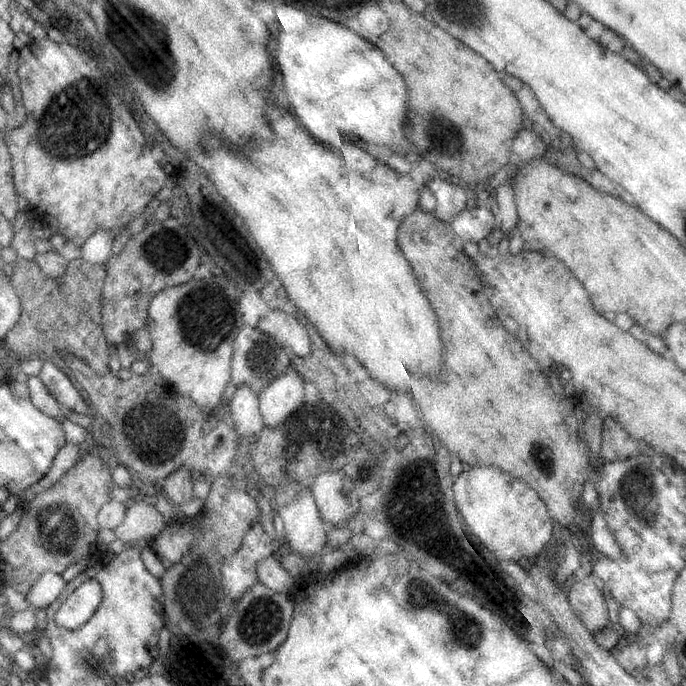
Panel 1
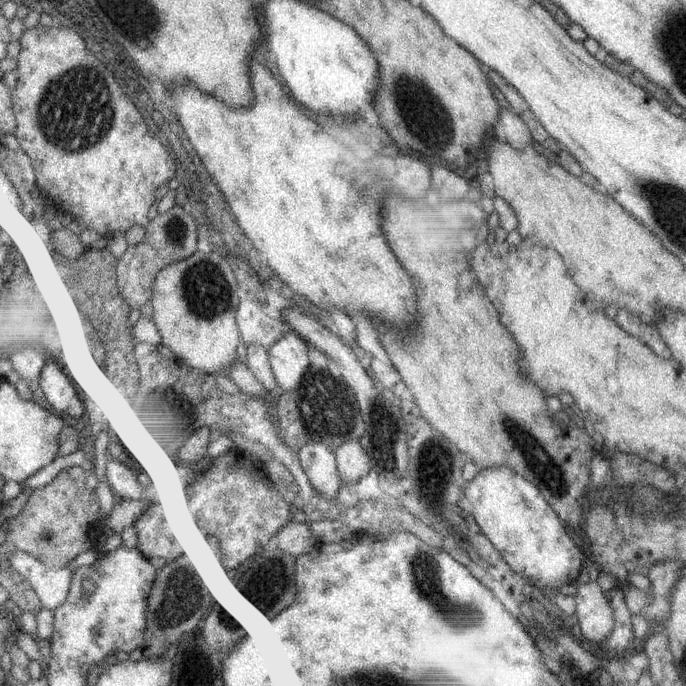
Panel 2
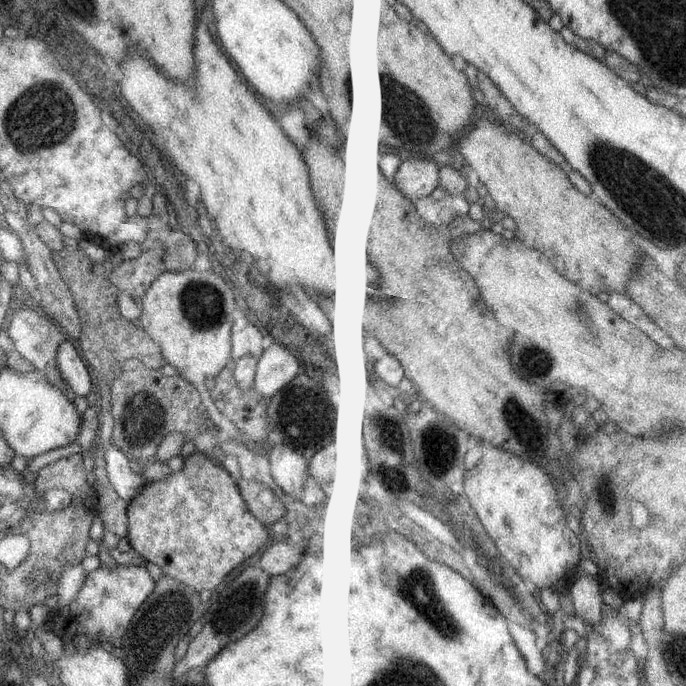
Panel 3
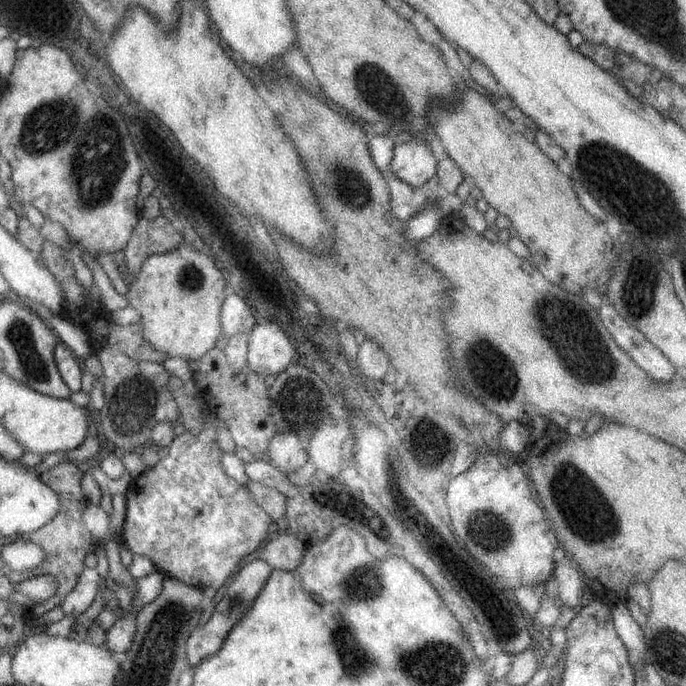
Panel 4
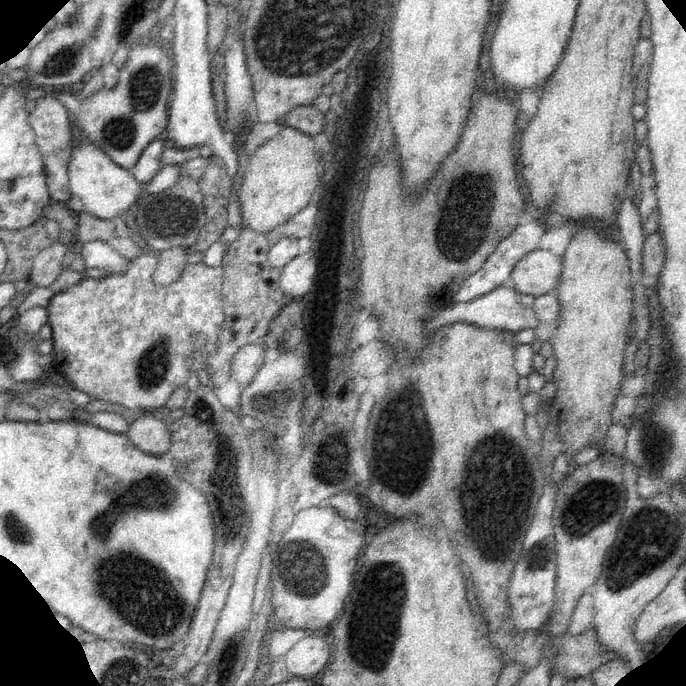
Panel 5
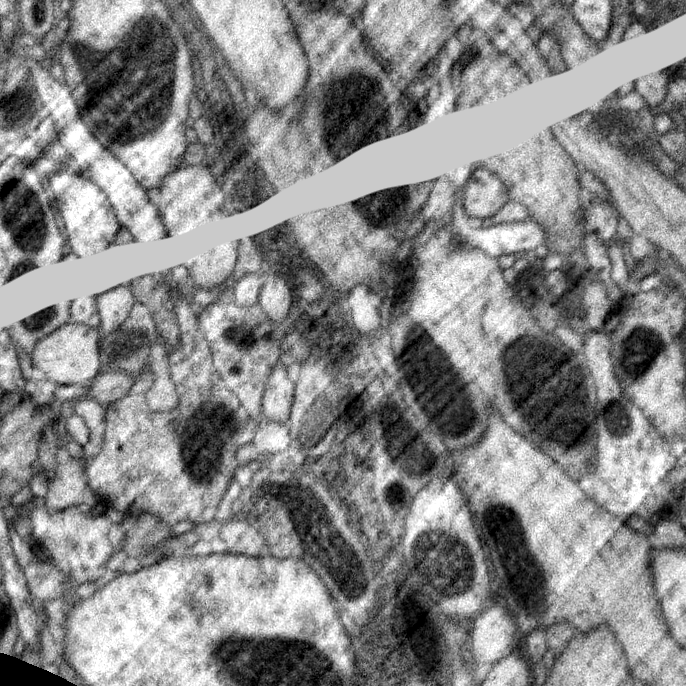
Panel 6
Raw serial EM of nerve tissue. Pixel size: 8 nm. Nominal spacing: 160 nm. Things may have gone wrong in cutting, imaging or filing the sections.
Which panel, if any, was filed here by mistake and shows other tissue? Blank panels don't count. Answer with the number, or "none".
none

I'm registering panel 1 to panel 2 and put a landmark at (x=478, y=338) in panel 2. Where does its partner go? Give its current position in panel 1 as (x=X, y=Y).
(x=471, y=327)

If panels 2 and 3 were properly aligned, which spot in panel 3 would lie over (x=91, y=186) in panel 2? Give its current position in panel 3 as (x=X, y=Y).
(x=61, y=182)

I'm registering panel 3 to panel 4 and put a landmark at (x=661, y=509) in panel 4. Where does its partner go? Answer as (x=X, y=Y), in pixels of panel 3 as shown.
(x=679, y=499)

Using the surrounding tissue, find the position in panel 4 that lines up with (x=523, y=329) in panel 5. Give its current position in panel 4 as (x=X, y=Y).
(x=453, y=199)

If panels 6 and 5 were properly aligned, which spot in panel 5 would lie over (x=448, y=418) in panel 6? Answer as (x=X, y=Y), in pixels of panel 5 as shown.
(x=391, y=460)

